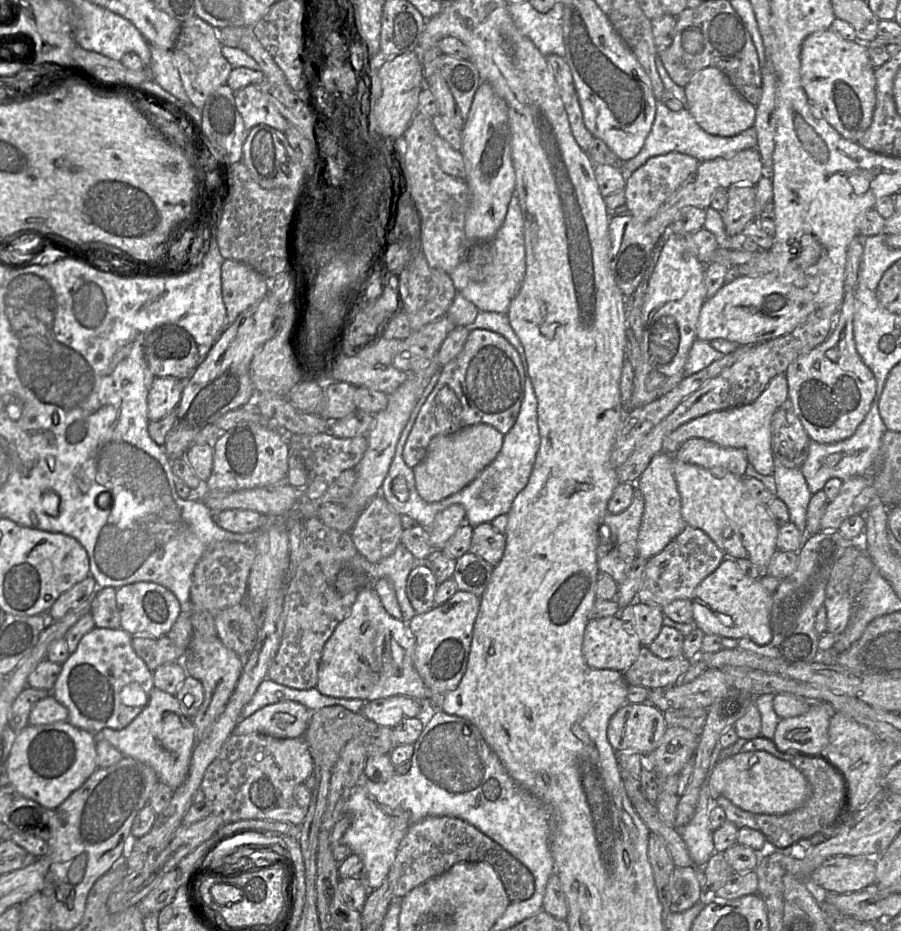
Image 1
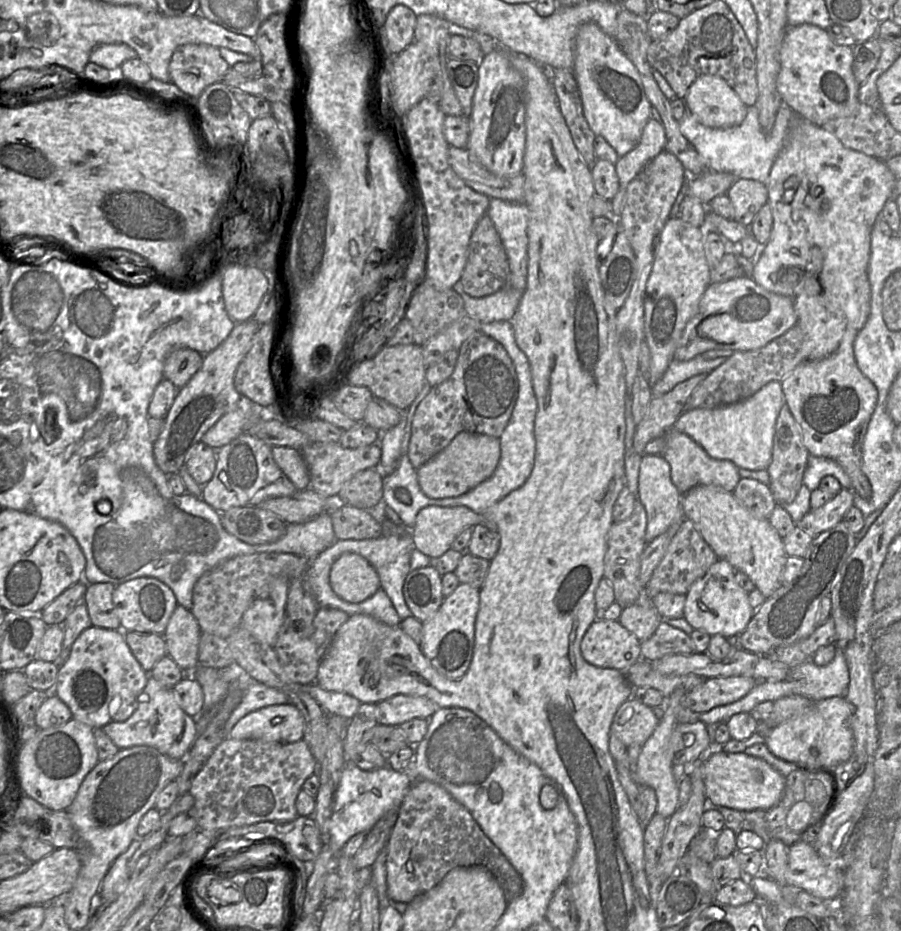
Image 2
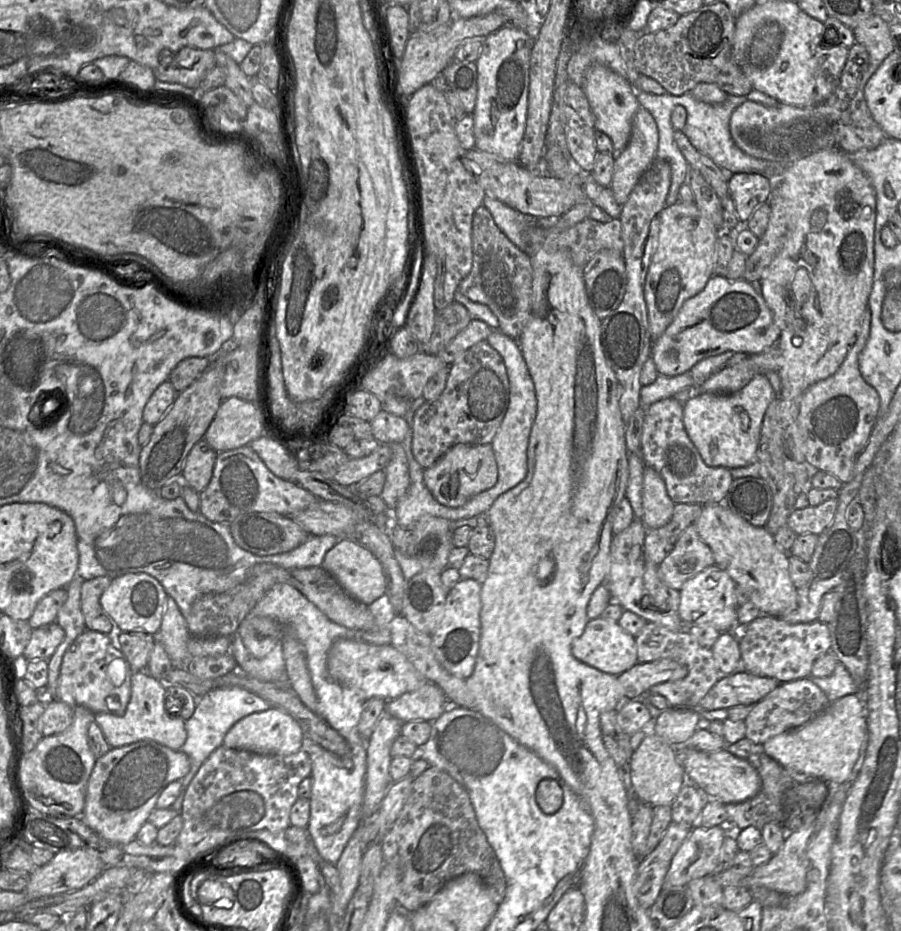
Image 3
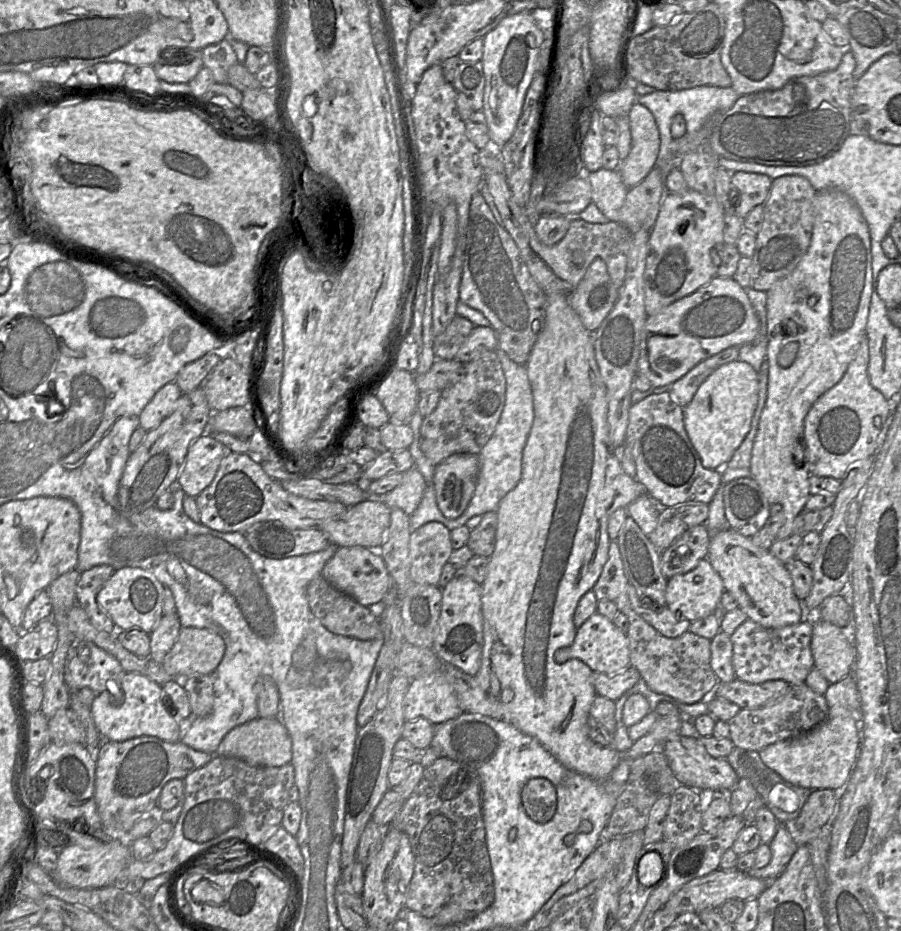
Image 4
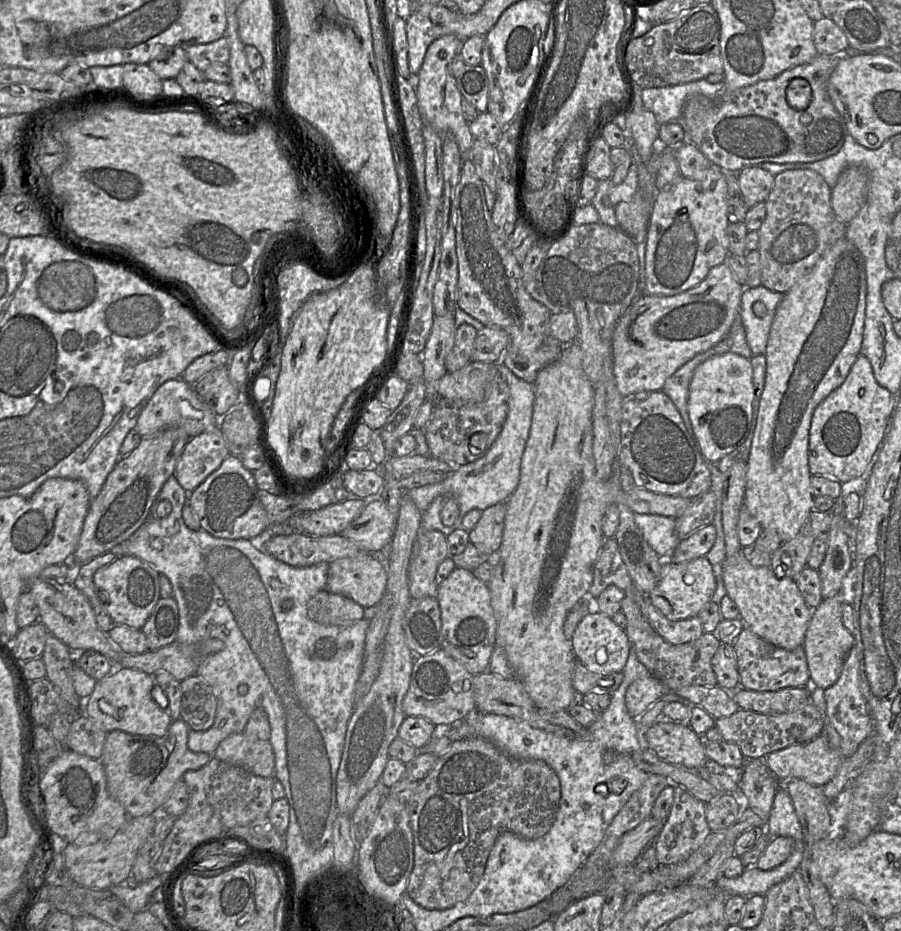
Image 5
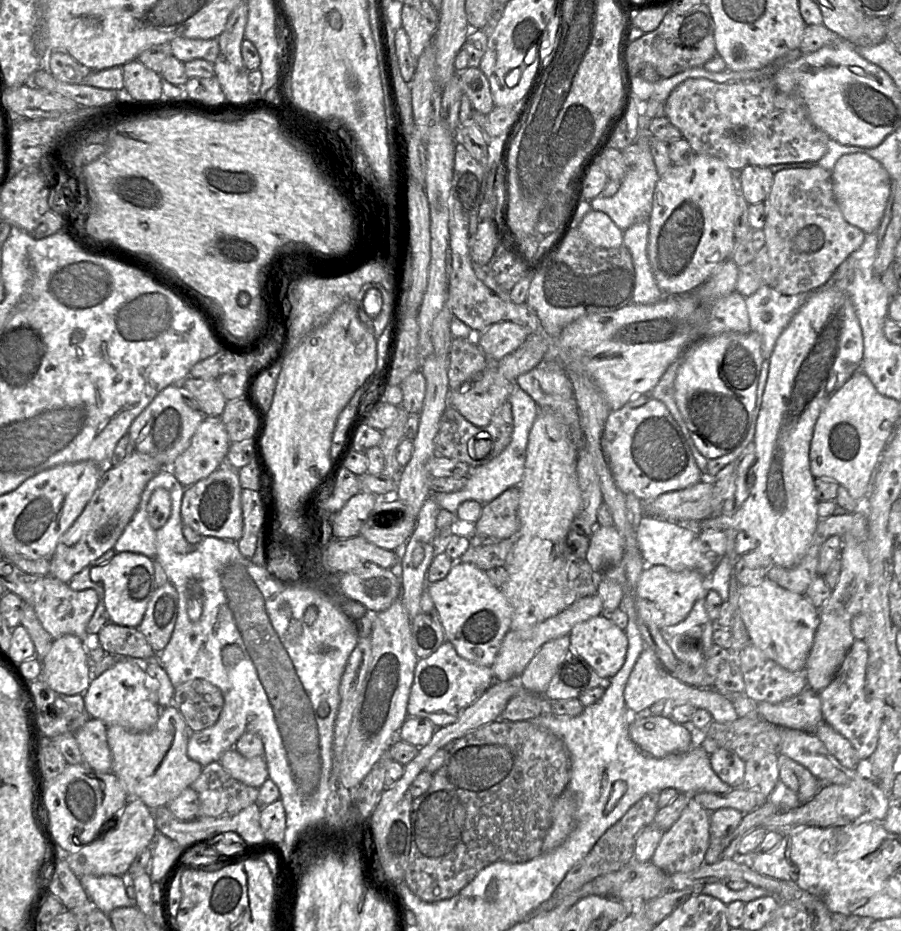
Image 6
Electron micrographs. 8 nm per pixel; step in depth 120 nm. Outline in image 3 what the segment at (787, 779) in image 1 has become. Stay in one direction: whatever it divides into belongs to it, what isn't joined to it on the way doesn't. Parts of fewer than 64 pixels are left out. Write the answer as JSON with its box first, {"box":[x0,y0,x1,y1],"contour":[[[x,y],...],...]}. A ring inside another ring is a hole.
{"box":[678,749,762,804],"contour":[[[678,749],[687,783],[693,783],[705,791],[711,799],[723,804],[740,803],[758,794],[762,780],[757,770],[745,759],[734,756],[727,750],[702,752],[693,749]]]}

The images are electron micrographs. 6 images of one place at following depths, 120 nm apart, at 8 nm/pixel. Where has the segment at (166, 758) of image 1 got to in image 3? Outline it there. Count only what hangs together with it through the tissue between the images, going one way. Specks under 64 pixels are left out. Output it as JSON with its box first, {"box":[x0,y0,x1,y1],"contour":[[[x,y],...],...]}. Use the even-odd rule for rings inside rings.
{"box":[94,670,186,750],"contour":[[[146,670],[136,671],[131,677],[131,695],[121,716],[95,713],[94,721],[111,748],[119,748],[142,740],[152,740],[172,750],[180,750],[186,740],[185,721],[171,716],[165,709],[166,685]]]}

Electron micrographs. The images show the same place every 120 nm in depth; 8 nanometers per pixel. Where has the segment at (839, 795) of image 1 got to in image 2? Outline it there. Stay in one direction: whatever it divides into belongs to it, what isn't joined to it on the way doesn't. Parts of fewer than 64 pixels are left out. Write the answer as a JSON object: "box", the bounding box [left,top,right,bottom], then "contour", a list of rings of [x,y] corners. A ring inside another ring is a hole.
{"box":[716,743,834,847],"contour":[[[765,743],[748,747],[744,753],[765,760],[786,778],[784,794],[779,803],[769,810],[743,811],[718,806],[716,809],[723,815],[725,827],[730,828],[737,835],[742,831],[757,833],[765,841],[765,845],[771,839],[777,839],[788,847],[792,846],[801,840],[807,828],[823,821],[825,814],[831,808],[834,797],[831,772],[824,766],[815,768],[815,770],[800,768],[795,763],[773,755]]]}

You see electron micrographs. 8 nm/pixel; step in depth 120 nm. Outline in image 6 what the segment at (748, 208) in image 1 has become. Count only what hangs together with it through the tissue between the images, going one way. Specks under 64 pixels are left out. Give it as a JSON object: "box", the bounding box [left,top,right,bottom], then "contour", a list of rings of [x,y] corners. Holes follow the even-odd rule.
{"box":[739,165,774,205],"contour":[[[748,165],[741,170],[739,182],[746,201],[753,205],[766,200],[774,182],[774,173],[769,167]]]}

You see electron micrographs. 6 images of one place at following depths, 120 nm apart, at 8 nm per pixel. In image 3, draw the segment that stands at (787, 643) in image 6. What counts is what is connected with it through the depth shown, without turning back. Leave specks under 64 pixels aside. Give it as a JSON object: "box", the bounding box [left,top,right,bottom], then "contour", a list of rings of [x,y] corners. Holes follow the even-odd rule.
{"box":[695,503,797,617],"contour":[[[723,503],[703,505],[695,520],[699,537],[713,553],[715,565],[742,586],[761,615],[779,617],[796,607],[797,588],[789,575],[789,553],[782,550],[766,527],[753,526],[734,514]]]}

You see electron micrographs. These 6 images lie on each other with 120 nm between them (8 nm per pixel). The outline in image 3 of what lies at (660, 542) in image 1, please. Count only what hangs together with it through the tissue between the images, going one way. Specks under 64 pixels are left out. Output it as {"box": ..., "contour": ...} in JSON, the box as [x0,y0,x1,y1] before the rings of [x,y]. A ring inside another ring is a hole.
{"box":[642,465,675,530],"contour":[[[646,465],[643,473],[642,505],[642,520],[648,530],[666,525],[671,520],[675,506],[661,475]]]}

